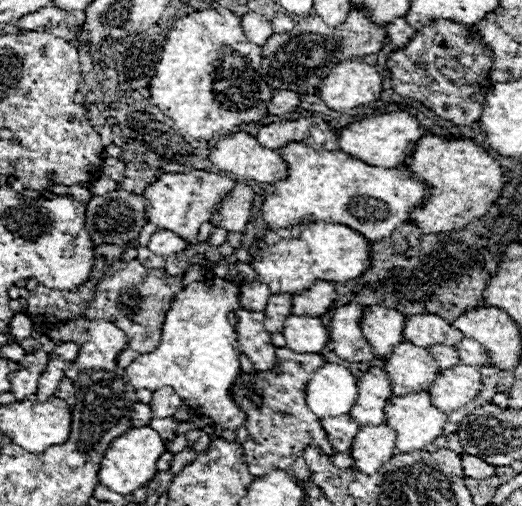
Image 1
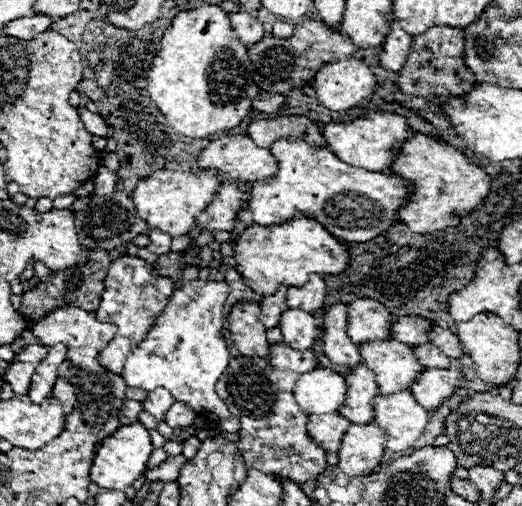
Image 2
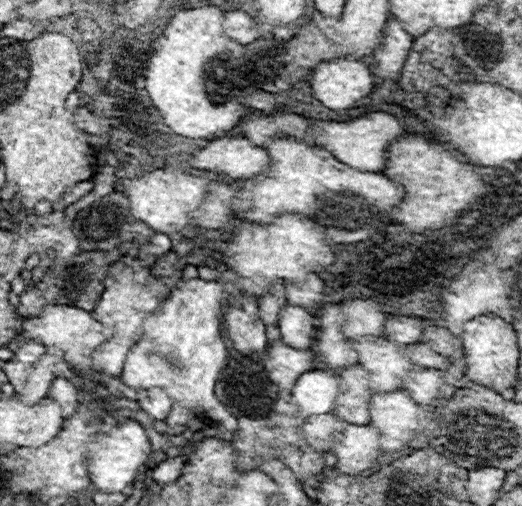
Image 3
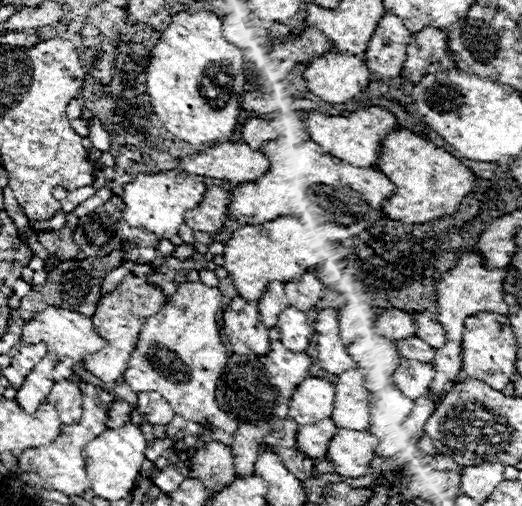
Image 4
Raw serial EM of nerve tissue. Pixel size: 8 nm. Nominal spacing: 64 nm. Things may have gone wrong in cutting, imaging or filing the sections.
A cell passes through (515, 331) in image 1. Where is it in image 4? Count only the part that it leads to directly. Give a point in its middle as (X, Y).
(490, 349)

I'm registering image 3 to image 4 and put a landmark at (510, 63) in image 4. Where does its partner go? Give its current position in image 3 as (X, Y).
(512, 68)

